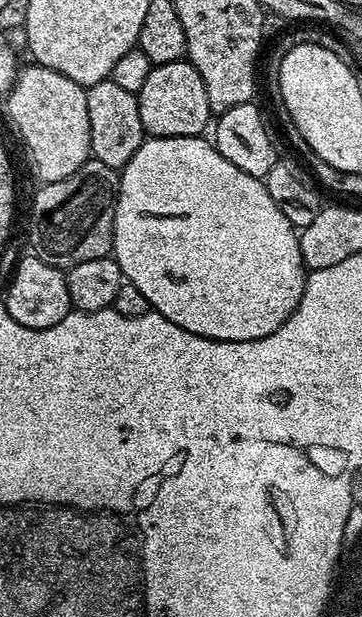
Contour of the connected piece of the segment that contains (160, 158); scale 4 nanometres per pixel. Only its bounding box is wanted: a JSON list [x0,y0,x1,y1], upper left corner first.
[116,137,308,341]

